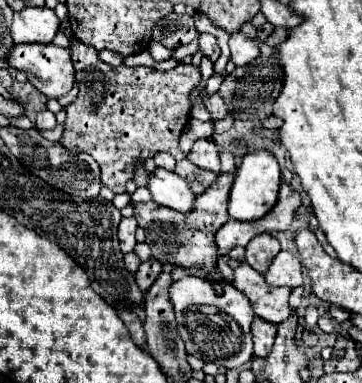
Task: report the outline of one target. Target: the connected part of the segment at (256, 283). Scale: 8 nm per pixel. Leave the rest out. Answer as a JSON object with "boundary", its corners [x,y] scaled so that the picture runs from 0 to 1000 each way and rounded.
{"boundary":[[[666,687],[644,708],[644,749],[671,760],[710,828],[776,849],[787,843],[804,822],[809,807],[798,802],[798,749],[754,749],[732,734],[732,723],[710,708],[699,708],[682,687]]]}

